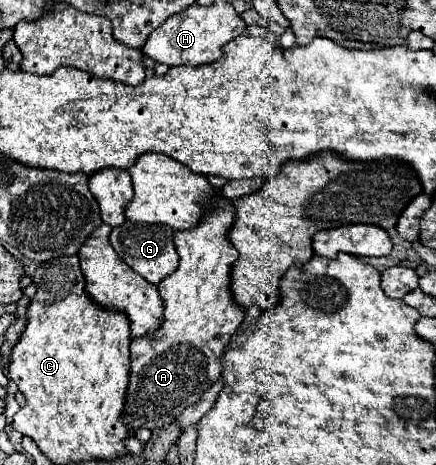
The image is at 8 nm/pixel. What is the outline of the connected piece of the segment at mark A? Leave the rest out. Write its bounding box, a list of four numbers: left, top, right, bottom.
[122,197,244,431]

